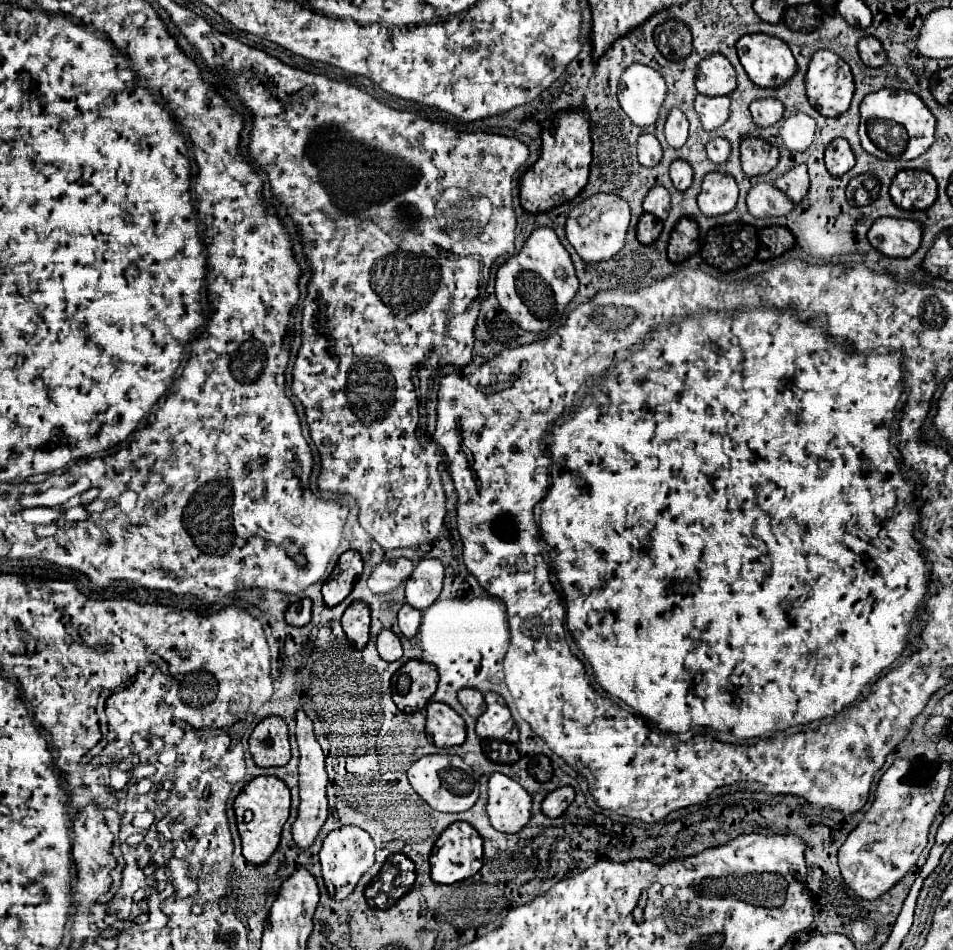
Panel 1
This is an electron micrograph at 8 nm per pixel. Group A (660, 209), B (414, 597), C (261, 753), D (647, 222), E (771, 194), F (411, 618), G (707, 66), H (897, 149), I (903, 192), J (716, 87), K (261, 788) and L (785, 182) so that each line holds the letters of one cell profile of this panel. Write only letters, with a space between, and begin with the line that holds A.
A
B
C
D
E
F
G J
H
I
K
L

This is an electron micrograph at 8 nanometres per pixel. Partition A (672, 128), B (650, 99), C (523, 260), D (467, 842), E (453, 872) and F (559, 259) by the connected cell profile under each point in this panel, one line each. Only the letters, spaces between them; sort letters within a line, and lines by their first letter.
A
B
C F
D E

